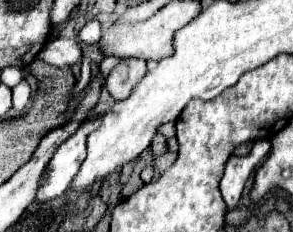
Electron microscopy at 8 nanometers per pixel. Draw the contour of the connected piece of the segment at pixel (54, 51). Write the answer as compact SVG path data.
M56 37L44 45L44 49L38 53L38 57L50 65L62 67L62 65L74 65L82 57L82 51L74 39Z

